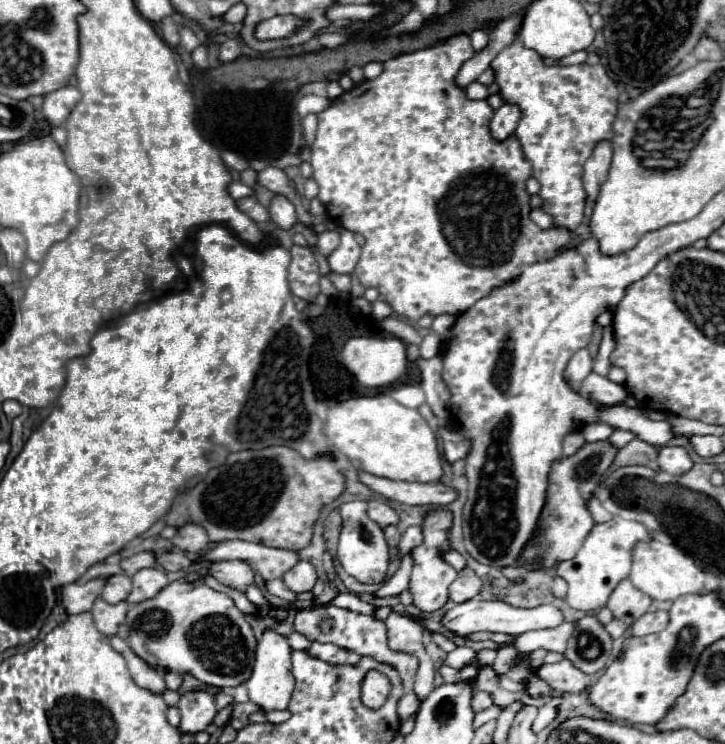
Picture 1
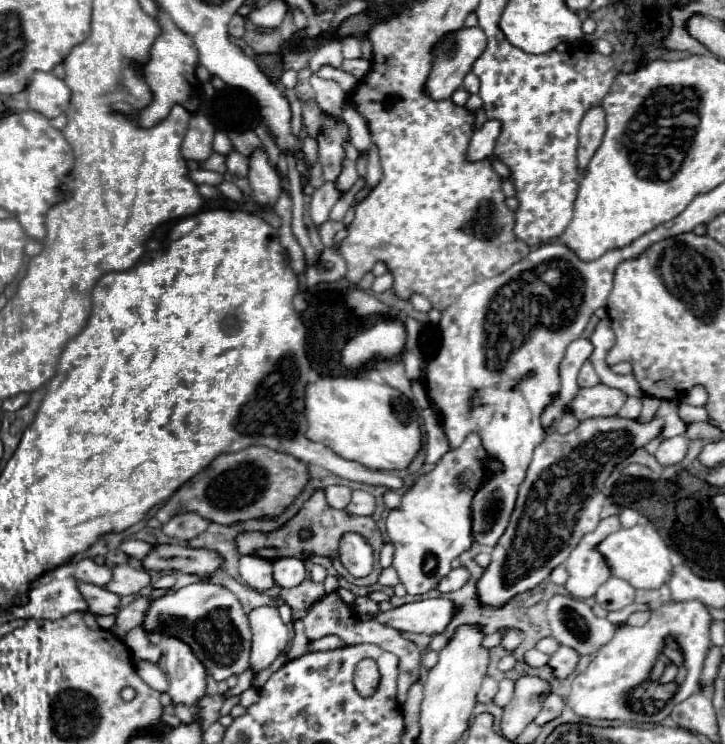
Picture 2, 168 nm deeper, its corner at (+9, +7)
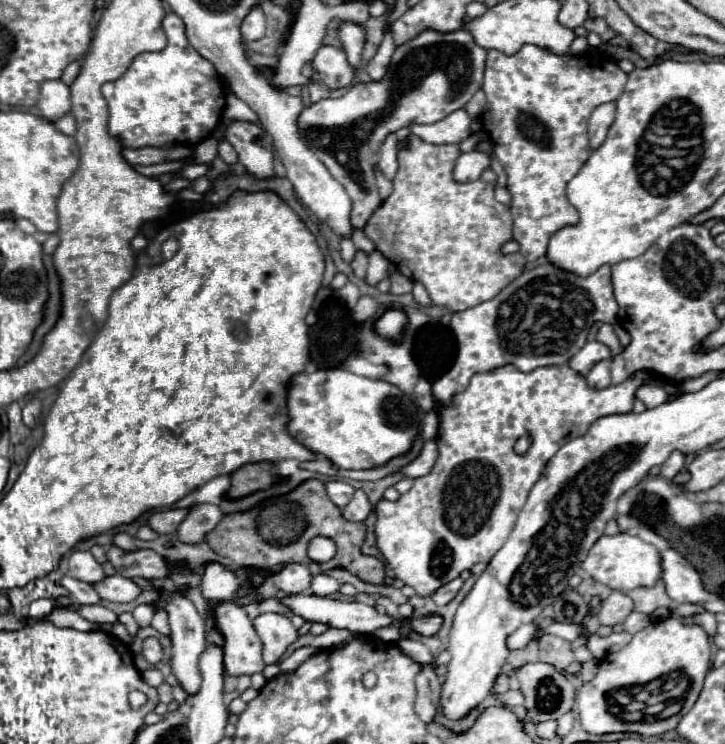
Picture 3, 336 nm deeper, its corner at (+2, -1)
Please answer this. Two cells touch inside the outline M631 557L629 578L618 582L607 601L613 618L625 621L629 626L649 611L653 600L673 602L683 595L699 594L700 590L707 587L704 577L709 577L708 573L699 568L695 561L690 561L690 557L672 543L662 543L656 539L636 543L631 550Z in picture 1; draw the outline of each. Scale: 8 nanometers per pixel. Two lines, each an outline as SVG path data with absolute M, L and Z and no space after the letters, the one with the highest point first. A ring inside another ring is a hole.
M651 539L649 542L636 543L631 550L632 565L629 579L636 589L640 589L647 597L657 601L675 601L678 597L689 594L699 594L699 591L707 587L704 577L709 577L695 561L678 549L672 543L662 543Z
M626 578L618 582L616 589L610 594L607 606L613 618L632 626L632 623L649 611L652 602L651 597L636 589L632 581Z

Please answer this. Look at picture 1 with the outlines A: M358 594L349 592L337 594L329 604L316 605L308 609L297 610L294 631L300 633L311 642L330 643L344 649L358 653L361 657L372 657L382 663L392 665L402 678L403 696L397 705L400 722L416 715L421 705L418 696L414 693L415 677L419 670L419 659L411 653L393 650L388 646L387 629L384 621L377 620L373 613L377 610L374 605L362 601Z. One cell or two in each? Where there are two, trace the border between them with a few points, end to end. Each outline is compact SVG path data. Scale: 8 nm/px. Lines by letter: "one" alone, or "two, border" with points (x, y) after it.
A: two, border (329, 604), (342, 606), (355, 612), (362, 612), (372, 616)

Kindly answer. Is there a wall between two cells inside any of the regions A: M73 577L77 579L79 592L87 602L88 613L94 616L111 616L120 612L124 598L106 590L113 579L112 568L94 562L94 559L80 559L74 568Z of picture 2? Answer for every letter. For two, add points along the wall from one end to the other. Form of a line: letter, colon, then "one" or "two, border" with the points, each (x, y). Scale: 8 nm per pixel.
A: two, border (78, 583), (92, 583), (105, 588)

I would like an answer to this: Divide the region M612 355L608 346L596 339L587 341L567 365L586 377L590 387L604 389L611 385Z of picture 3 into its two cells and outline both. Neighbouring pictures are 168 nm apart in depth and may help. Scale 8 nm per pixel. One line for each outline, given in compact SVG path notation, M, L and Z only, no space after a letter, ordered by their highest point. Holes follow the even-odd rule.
M596 339L591 342L587 341L578 353L570 358L567 365L576 370L576 373L586 377L595 364L605 359L612 359L612 355L608 346Z
M605 359L593 366L586 376L592 388L604 389L611 385L611 359Z

